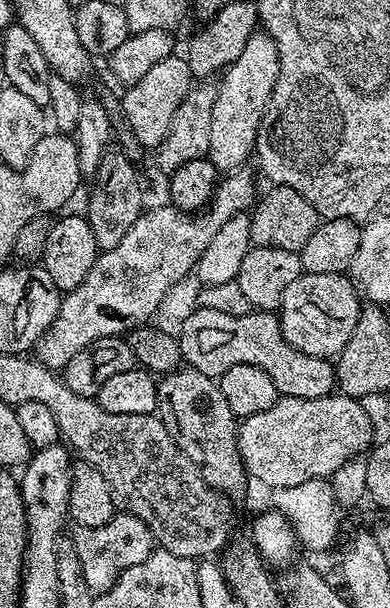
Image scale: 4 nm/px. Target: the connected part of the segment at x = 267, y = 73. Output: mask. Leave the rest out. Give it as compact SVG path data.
M264 29L256 30L247 41L247 47L243 53L236 58L233 64L225 67L224 77L225 80L217 87L215 105L211 109L211 145L207 158L213 162L218 173L232 173L244 168L246 166L244 163L254 154L257 134L261 128L271 93L275 89L275 81L279 77L279 49L273 38Z

